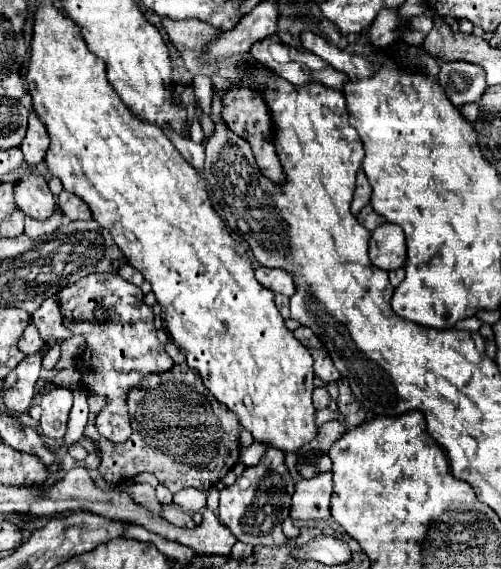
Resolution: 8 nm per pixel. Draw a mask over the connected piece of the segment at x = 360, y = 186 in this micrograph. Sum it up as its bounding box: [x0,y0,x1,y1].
[350,170,372,216]

